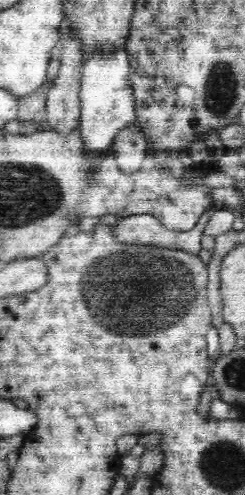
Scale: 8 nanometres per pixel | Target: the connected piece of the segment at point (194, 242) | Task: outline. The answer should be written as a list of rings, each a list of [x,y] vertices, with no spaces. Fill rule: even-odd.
[[[140,214],[121,218],[111,228],[115,238],[124,244],[156,245],[193,255],[200,252],[199,225],[189,231],[175,231],[167,229],[149,214]]]

